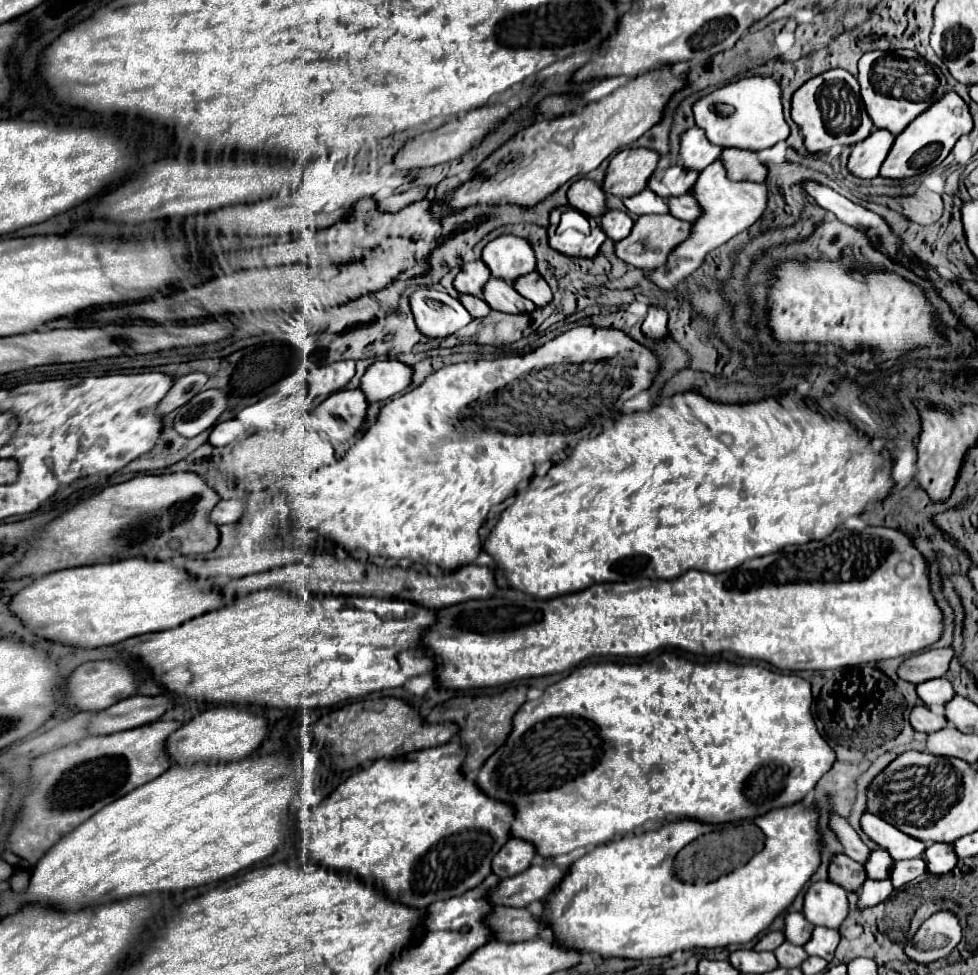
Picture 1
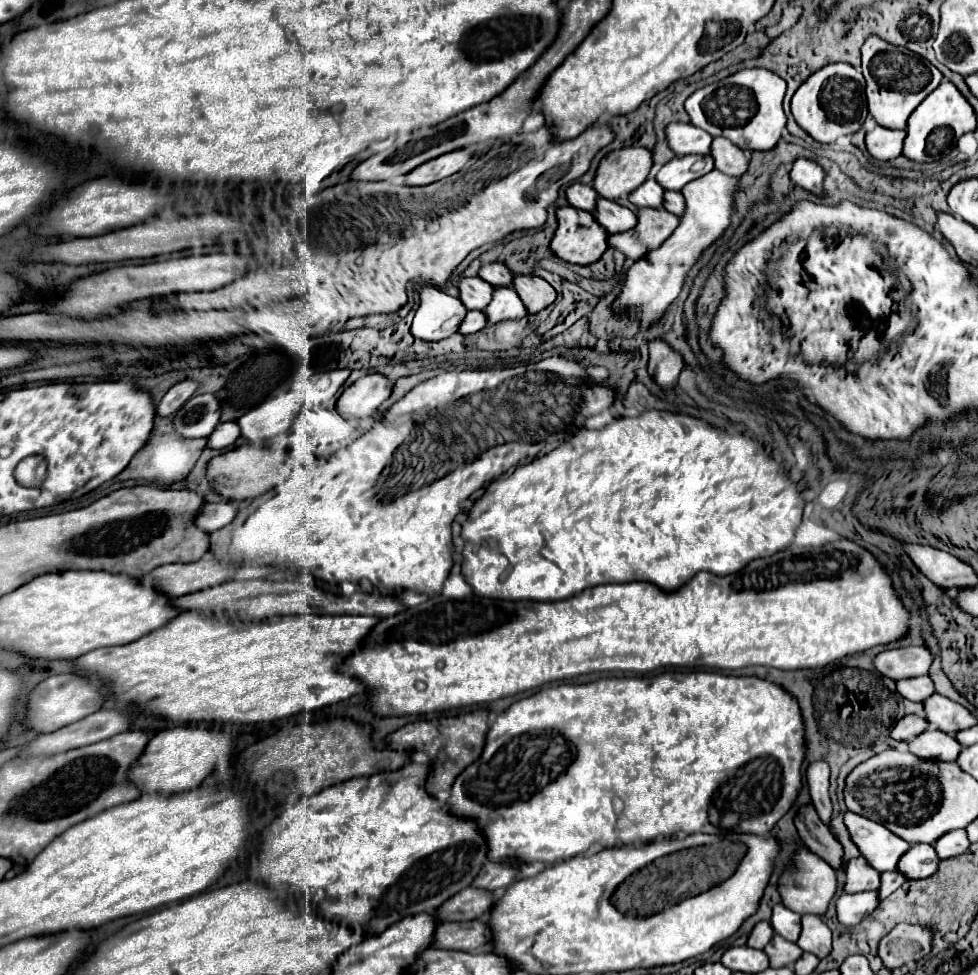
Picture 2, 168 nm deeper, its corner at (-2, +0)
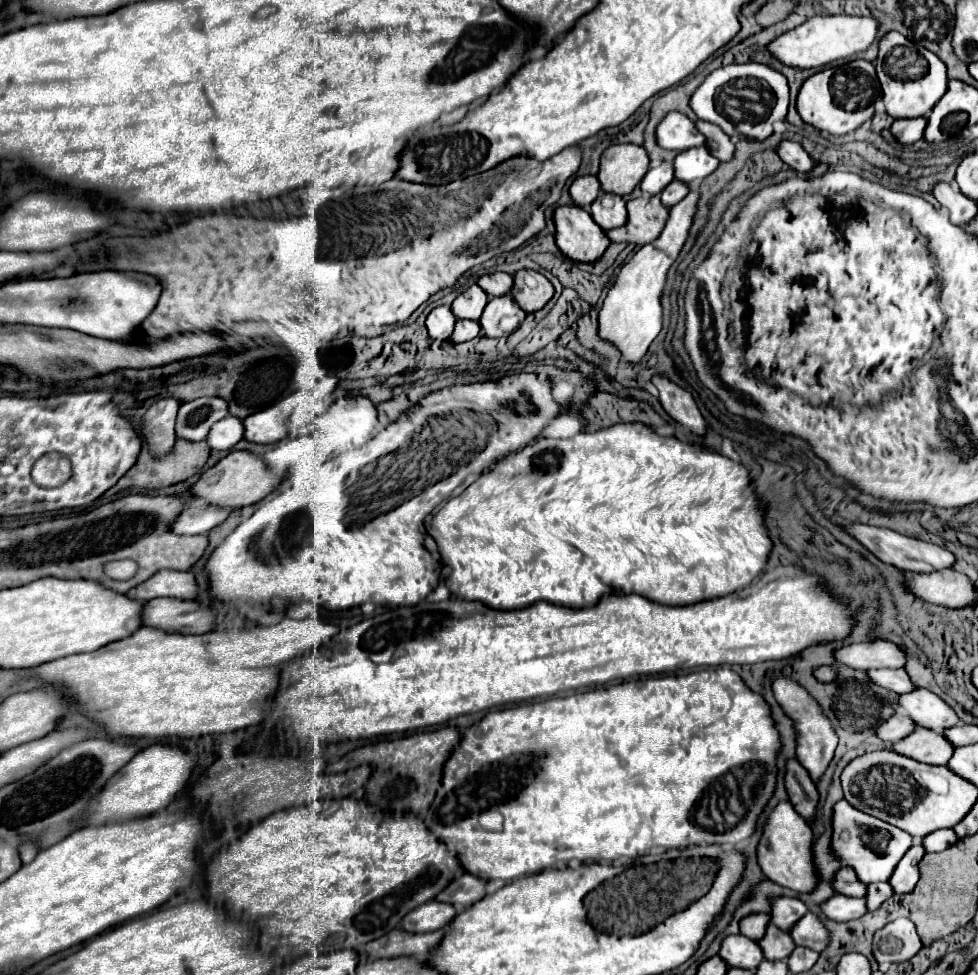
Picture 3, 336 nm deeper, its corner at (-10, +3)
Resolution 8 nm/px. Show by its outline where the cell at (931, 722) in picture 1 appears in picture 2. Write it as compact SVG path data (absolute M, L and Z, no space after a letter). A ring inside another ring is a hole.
M906 715L904 719L900 719L900 723L896 723L896 727L890 731L890 737L896 741L912 741L916 735L920 735L920 731L924 731L928 727L928 721L924 717L918 715Z

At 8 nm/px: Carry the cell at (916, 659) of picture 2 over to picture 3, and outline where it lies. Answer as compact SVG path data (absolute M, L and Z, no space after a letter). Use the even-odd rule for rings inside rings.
M888 640L844 646L840 648L840 652L836 652L836 658L842 664L848 664L852 668L862 668L862 670L904 668L908 662L906 652L898 644Z

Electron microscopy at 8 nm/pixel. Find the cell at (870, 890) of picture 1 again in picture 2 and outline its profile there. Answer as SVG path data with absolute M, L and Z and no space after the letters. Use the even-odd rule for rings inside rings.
M874 891L840 895L836 899L836 915L842 925L858 925L866 915L878 907L878 895Z

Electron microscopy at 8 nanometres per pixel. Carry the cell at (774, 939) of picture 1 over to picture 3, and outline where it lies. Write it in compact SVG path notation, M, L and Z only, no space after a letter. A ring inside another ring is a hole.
M752 914L752 916L748 916L748 918L744 918L740 922L740 932L744 936L748 936L750 940L758 942L758 940L764 938L764 932L766 932L768 924L770 924L770 916L768 914Z

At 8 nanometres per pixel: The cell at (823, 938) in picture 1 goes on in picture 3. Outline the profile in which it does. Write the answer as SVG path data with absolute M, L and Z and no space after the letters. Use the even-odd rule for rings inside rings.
M806 912L804 918L796 922L790 936L796 942L796 946L806 946L816 952L822 952L828 946L828 930L820 922L820 918L812 912Z

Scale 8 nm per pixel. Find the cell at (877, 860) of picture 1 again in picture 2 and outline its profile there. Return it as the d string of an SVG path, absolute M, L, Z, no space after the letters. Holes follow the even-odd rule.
M856 857L846 867L846 885L844 893L862 893L876 891L880 887L880 873L872 871L864 859Z

